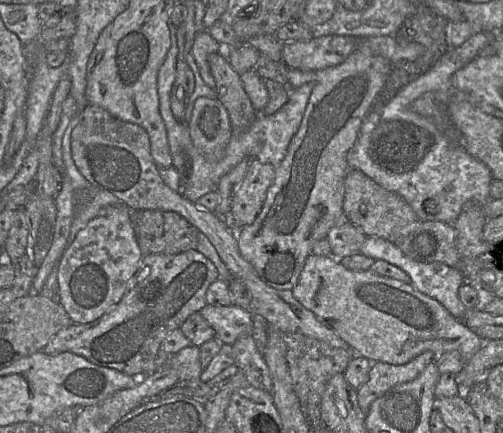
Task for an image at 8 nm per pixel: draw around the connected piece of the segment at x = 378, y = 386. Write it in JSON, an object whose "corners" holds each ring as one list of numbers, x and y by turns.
{"corners":[[426,351,404,365,373,362,367,382,356,390,360,408,367,412,376,399,394,386,416,379,432,361,436,355]]}

